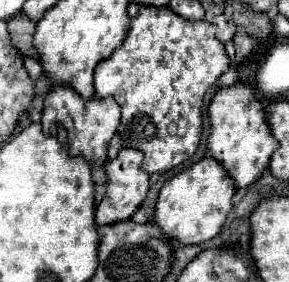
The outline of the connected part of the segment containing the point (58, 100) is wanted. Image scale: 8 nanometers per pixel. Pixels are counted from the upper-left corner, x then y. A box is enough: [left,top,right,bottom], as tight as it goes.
[42,85,120,163]

